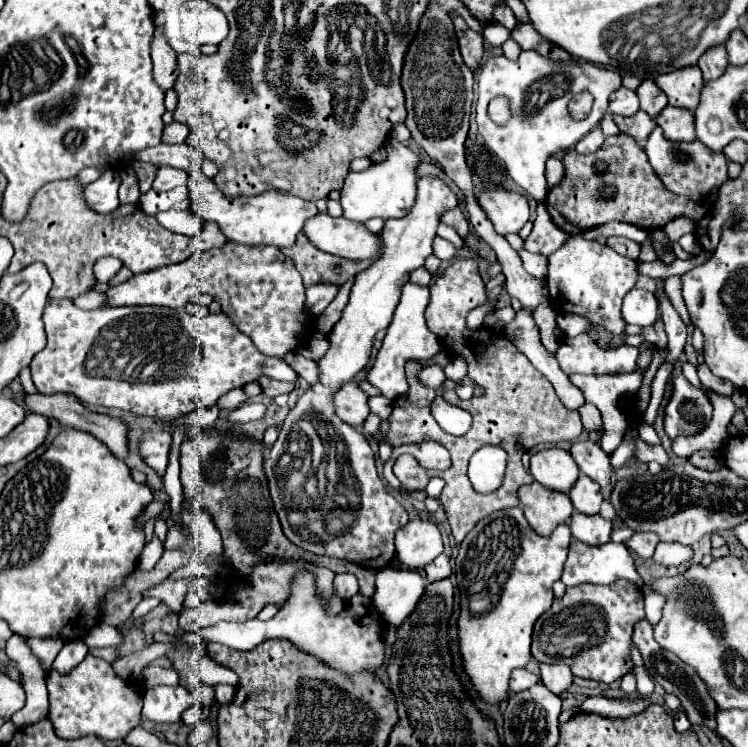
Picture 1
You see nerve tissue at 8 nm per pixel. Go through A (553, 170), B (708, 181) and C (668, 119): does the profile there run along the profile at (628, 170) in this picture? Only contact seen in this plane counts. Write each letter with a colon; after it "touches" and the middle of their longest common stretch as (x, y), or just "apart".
A: touches (562, 175)
B: touches (664, 183)
C: apart

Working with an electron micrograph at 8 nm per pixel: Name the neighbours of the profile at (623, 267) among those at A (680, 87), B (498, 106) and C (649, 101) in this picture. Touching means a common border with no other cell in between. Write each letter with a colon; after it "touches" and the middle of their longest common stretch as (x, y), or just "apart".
A: apart
B: apart
C: apart

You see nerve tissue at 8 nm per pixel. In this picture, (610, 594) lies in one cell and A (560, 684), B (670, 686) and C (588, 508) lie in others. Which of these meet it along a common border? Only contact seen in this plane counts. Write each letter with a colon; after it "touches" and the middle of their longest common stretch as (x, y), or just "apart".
A: touches (560, 662)
B: touches (634, 627)
C: apart

